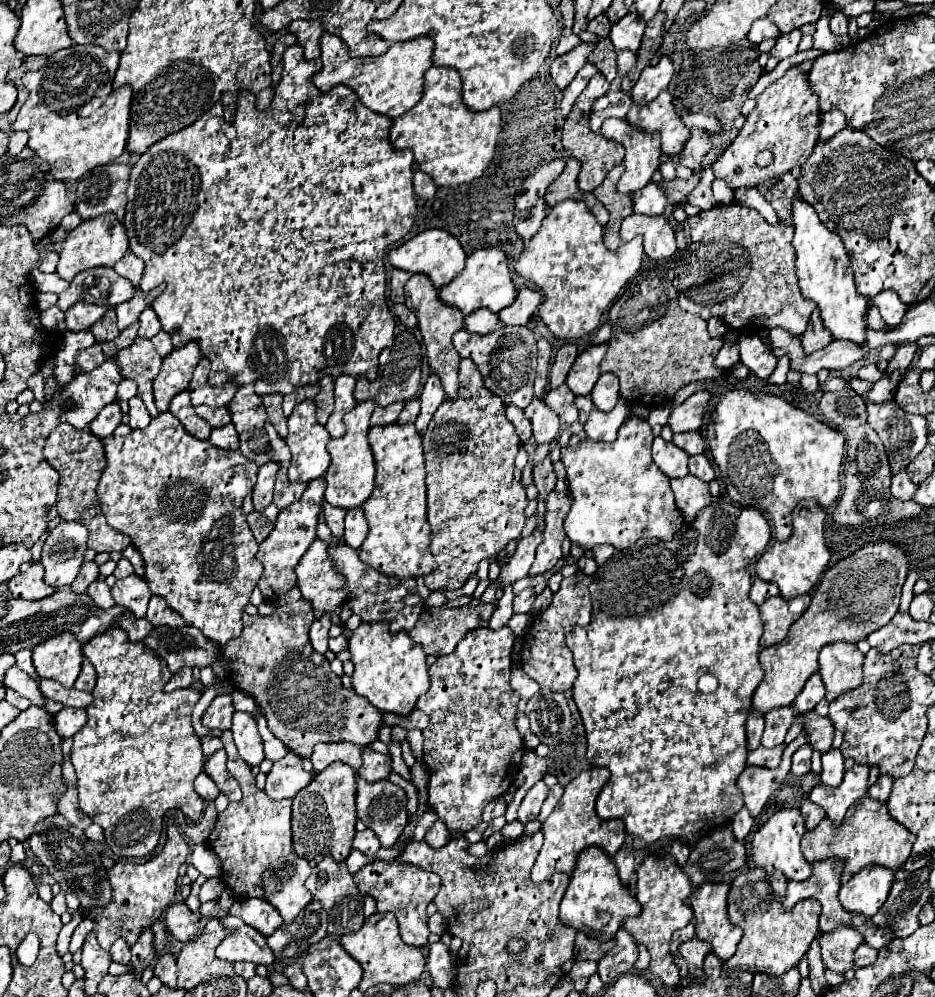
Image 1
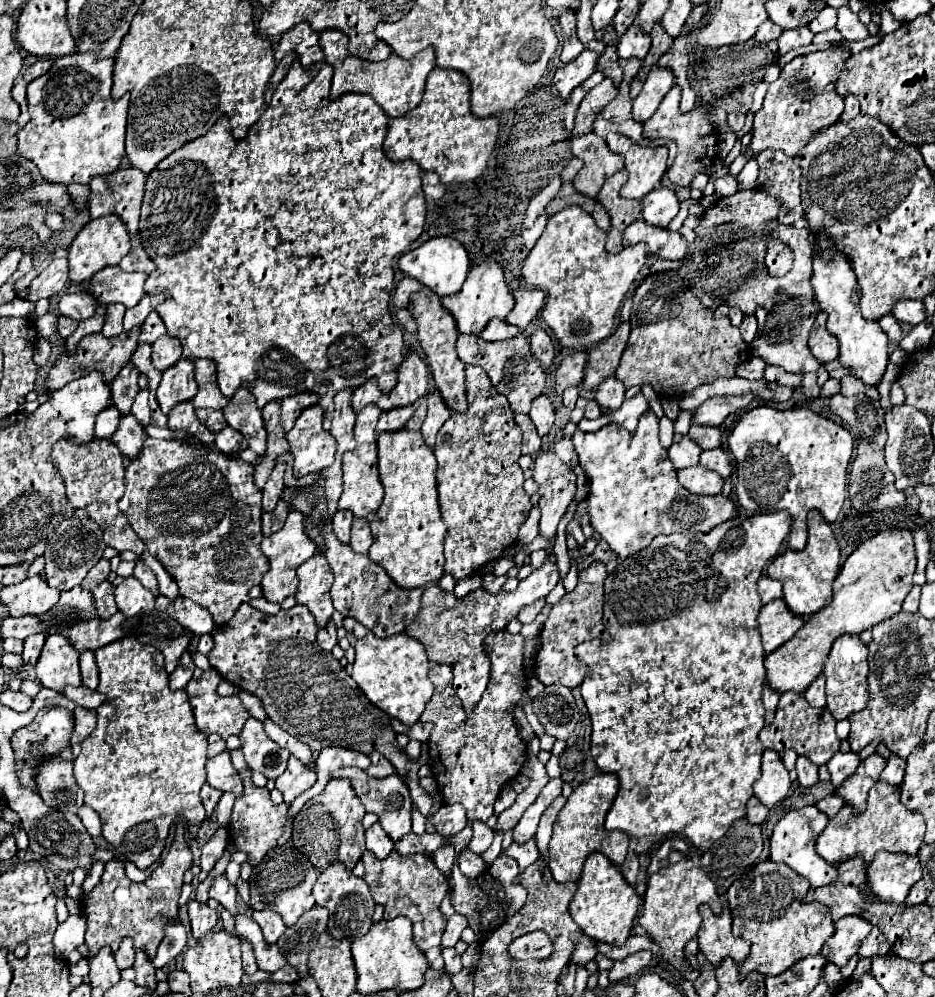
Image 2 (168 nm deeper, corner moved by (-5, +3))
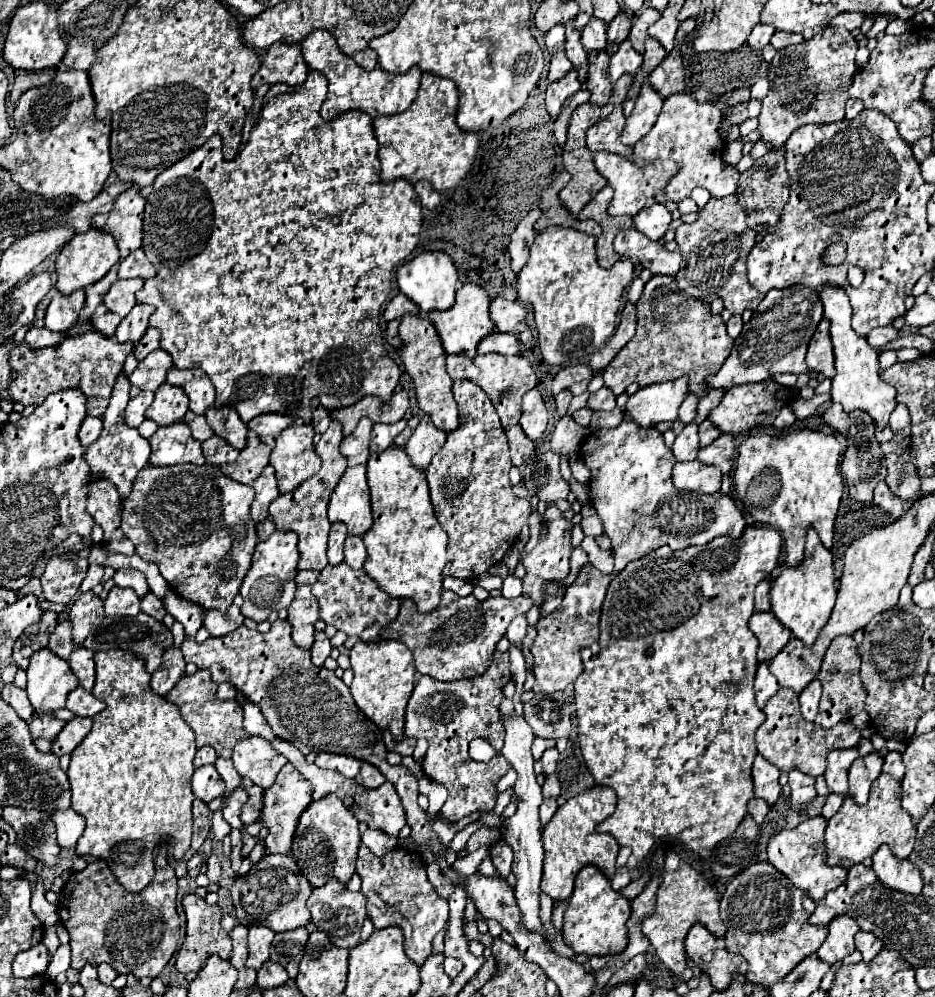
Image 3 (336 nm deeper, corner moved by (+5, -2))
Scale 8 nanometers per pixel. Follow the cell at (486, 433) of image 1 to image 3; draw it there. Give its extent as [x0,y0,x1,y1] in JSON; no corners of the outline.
[427,380,531,580]

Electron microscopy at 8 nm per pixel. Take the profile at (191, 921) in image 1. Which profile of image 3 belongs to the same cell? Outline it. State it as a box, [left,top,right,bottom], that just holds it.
[175,894,233,974]

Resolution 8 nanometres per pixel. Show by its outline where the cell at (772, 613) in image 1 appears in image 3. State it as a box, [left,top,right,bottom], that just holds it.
[749,612,791,662]

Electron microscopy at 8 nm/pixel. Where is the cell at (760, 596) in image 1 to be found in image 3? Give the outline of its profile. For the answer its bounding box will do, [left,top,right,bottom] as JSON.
[755,580,771,612]

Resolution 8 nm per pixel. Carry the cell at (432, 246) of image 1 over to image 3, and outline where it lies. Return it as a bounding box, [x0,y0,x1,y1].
[397,252,457,314]

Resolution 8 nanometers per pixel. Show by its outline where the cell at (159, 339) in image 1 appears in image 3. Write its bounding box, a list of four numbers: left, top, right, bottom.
[129,350,173,392]

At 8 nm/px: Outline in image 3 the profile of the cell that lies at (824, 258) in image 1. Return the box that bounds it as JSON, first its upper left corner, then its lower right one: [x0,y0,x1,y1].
[821,286,897,428]

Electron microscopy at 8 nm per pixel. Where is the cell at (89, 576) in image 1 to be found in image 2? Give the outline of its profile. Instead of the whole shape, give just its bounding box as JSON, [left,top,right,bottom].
[81,559,109,591]

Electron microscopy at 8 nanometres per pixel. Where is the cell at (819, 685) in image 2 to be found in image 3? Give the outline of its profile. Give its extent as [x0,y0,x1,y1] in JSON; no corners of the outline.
[799,678,821,722]

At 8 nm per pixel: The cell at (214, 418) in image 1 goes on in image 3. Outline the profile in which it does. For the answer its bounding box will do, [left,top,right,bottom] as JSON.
[185,410,213,442]

